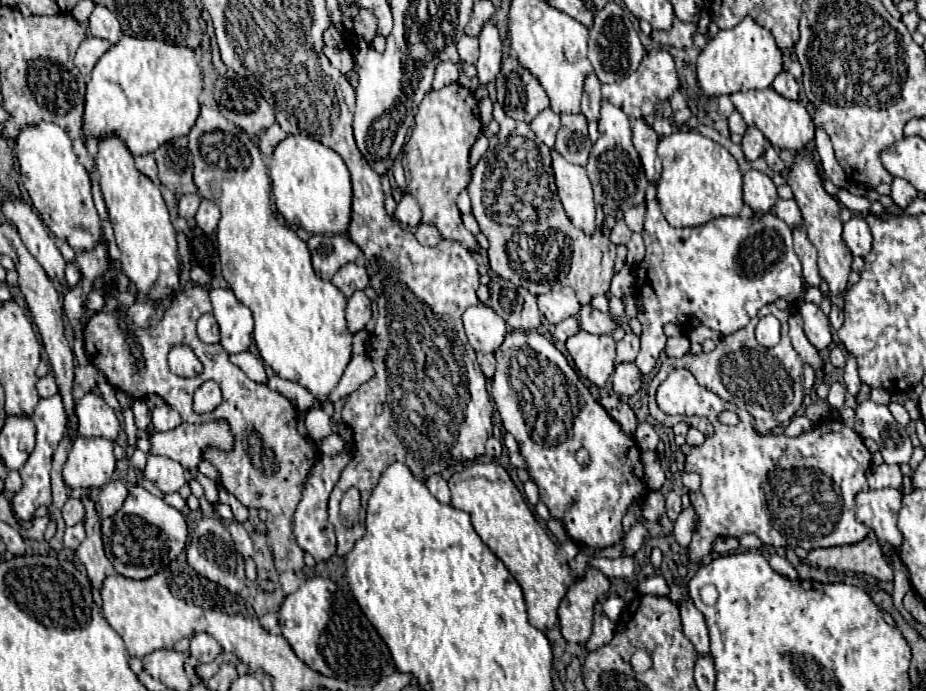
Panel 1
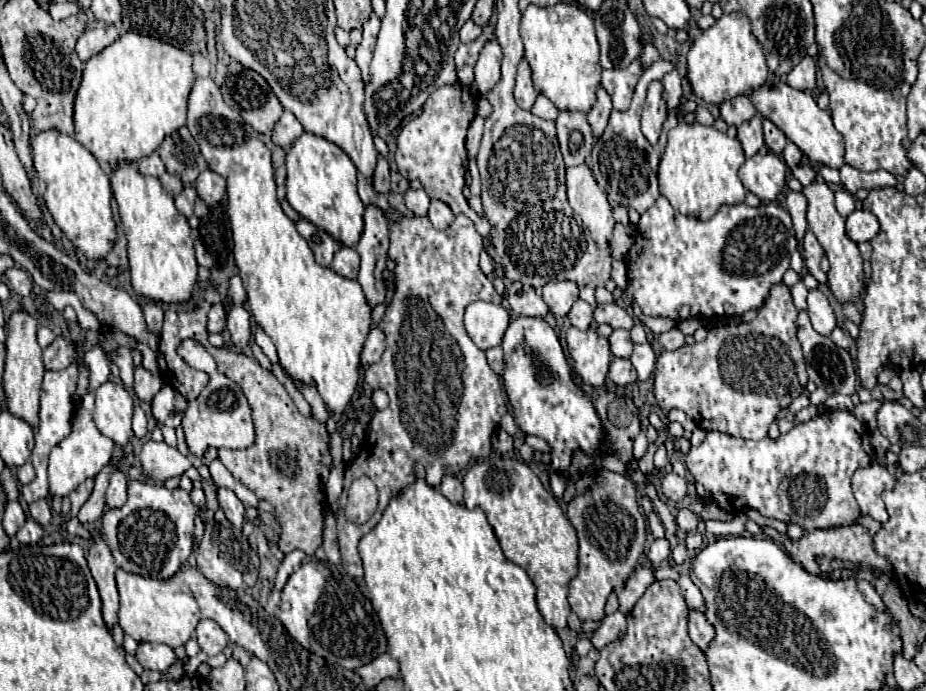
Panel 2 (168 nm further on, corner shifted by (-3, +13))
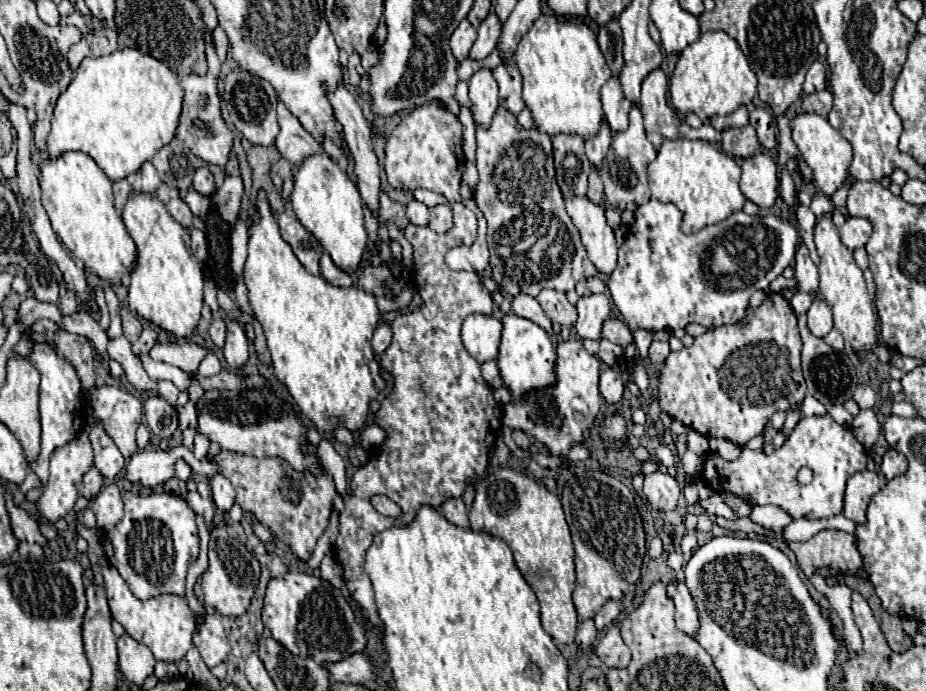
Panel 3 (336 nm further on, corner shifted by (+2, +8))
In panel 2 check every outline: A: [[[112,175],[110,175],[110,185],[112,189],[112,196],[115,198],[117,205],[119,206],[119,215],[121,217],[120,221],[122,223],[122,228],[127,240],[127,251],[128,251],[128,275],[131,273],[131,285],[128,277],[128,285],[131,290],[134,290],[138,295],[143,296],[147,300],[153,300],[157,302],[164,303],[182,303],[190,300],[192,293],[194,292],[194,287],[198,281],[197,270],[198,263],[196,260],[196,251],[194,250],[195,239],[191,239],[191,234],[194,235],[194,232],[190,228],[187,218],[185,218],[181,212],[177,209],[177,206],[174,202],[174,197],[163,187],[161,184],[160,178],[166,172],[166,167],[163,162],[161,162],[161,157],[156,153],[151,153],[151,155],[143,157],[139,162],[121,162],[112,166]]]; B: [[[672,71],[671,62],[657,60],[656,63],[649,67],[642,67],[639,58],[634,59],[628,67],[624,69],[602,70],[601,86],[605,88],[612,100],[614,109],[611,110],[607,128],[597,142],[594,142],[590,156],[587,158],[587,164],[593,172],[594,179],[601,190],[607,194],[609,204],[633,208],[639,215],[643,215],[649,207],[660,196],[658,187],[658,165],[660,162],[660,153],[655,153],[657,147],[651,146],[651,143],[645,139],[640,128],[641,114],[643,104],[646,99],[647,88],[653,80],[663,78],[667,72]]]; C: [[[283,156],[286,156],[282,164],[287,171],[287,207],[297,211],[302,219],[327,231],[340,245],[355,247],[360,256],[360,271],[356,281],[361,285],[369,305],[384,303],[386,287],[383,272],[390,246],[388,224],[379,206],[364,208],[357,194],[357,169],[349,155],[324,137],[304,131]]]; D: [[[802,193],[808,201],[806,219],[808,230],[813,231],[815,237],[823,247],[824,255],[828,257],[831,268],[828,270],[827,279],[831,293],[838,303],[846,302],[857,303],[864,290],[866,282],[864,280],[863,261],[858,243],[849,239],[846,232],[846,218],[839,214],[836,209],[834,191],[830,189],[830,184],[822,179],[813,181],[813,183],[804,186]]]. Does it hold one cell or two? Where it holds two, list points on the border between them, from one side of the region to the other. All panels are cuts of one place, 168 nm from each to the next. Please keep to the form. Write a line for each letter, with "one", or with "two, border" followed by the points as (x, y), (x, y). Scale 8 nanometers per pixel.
A: two, border (138, 162), (137, 169), (142, 174), (159, 178)
B: two, border (646, 68), (635, 85), (629, 105), (624, 110), (614, 108)
C: two, border (365, 208), (362, 215), (362, 230), (355, 247)
D: one

